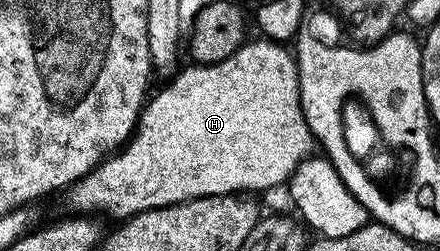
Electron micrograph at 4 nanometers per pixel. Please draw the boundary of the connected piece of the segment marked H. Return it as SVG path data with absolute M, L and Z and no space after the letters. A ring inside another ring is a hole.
M270 40L248 41L240 46L233 56L221 60L215 64L201 66L198 64L187 64L187 67L160 92L156 98L148 97L145 105L139 111L139 121L135 123L134 131L125 145L118 152L102 159L95 169L80 178L74 186L66 191L67 202L72 206L74 213L79 216L100 216L108 214L115 220L126 220L146 210L156 210L162 206L172 206L178 202L188 202L194 198L208 198L218 194L233 194L236 192L251 192L247 190L267 190L270 186L279 186L290 179L291 174L312 153L313 135L307 128L306 121L297 118L297 62L291 59L286 45Z

